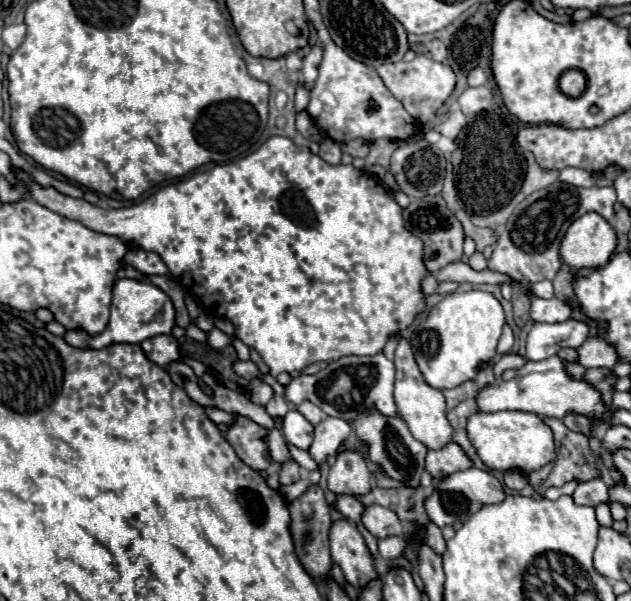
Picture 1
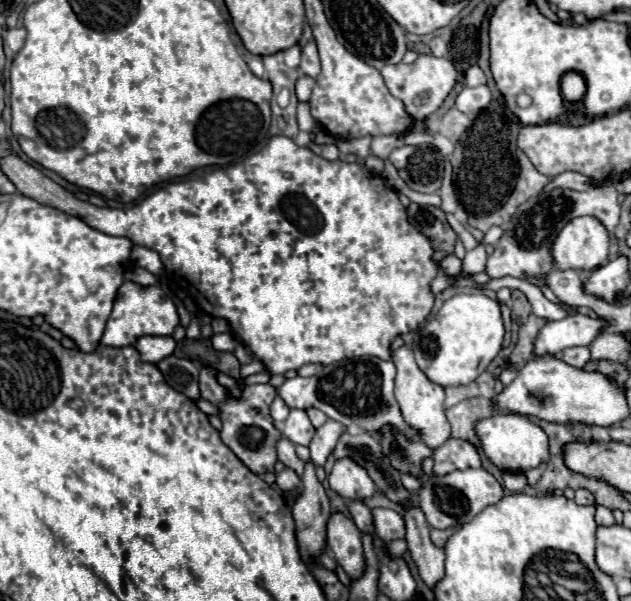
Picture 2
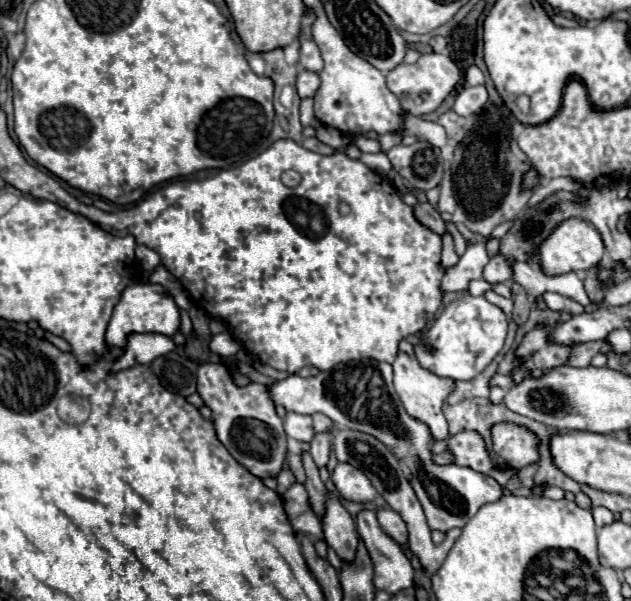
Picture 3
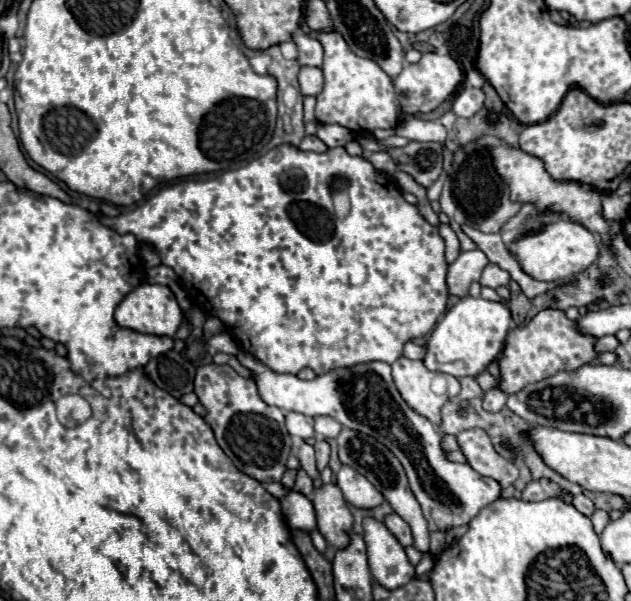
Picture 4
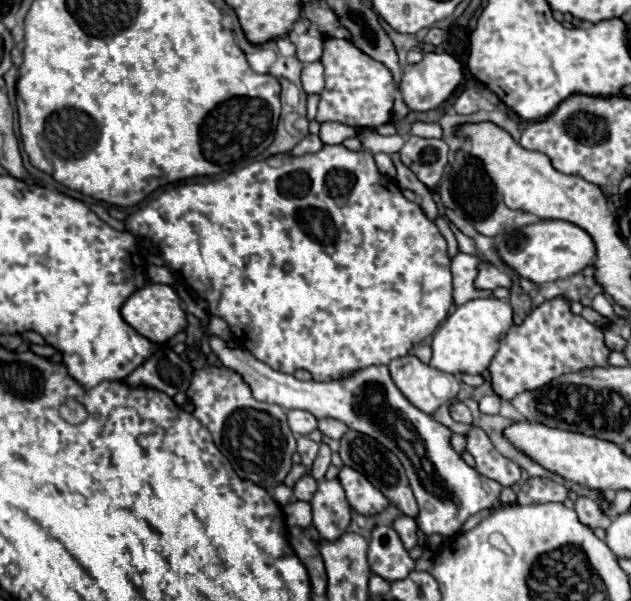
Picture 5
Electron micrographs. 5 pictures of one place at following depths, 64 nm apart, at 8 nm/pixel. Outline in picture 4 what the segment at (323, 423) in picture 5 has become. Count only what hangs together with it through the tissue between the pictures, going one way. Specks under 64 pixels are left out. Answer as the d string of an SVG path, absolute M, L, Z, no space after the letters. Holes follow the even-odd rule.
M316 416L314 418L314 430L318 438L336 438L340 432L340 424L336 424L336 420L332 420L330 416Z

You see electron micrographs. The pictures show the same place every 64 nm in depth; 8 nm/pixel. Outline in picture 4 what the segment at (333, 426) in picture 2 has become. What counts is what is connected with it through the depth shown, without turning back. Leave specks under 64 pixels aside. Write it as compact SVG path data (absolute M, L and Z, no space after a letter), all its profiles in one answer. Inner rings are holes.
M316 440L314 452L316 452L318 470L324 470L328 466L328 458L330 458L330 444L326 440Z

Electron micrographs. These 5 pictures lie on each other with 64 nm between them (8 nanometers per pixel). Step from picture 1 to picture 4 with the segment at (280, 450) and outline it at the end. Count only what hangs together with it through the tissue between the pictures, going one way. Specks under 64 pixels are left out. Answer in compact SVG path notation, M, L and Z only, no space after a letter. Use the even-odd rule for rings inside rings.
M298 468L298 474L296 474L296 486L294 486L294 490L298 490L298 492L302 492L302 494L306 494L306 496L310 496L312 494L312 478L302 470L302 468Z

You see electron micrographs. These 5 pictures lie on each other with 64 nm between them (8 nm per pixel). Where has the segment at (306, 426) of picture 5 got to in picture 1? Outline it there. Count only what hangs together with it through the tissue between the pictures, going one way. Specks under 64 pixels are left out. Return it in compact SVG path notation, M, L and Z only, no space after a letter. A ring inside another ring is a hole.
M290 410L282 422L282 432L286 436L286 442L302 450L308 450L312 444L312 428L314 426L296 410Z

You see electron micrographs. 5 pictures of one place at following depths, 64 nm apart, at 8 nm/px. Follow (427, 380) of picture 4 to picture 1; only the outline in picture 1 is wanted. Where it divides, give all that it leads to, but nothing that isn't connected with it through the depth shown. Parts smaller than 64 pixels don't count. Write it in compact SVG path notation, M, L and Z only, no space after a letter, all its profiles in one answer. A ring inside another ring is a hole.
M400 338L398 348L394 352L394 364L396 364L396 384L394 384L394 400L398 406L398 412L404 416L406 424L412 428L412 436L420 440L428 450L440 450L446 444L452 442L452 426L446 418L446 402L444 394L436 388L428 388L424 384L424 378L420 376L420 370L416 368L416 360L412 356L412 348L406 338Z

